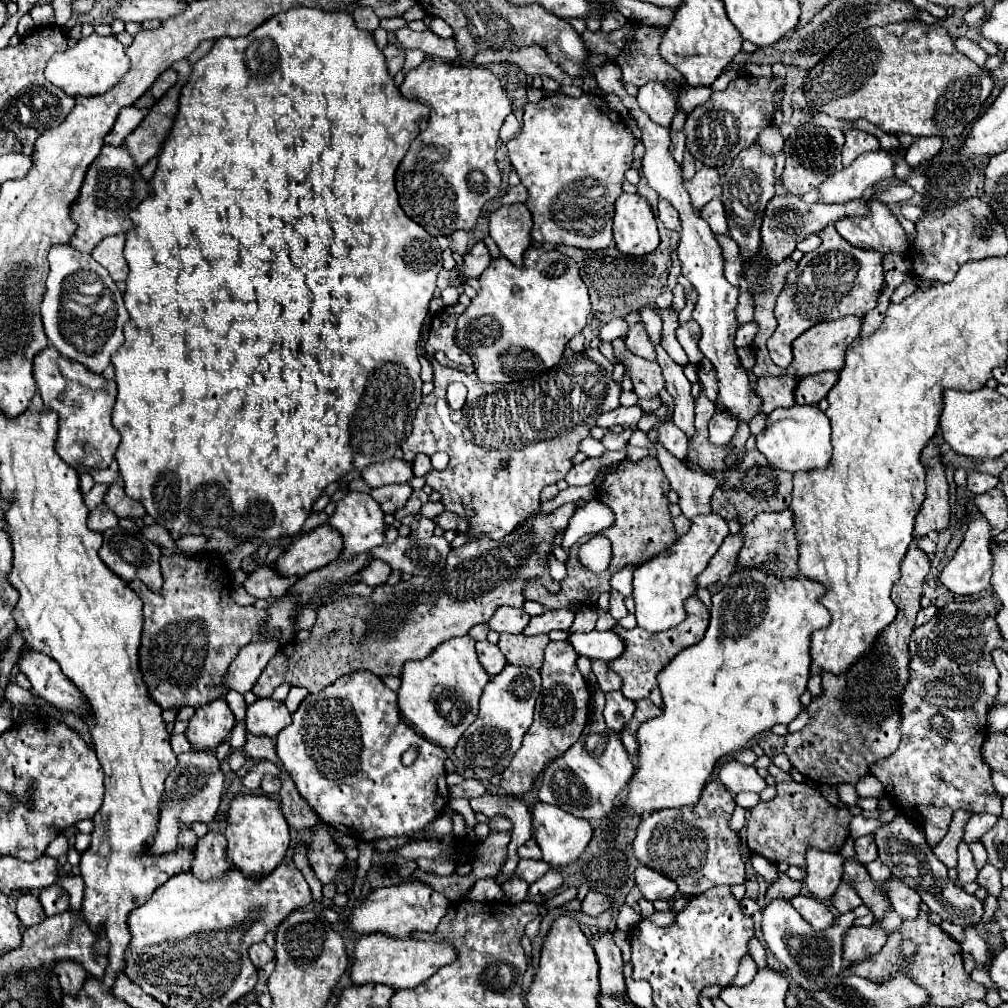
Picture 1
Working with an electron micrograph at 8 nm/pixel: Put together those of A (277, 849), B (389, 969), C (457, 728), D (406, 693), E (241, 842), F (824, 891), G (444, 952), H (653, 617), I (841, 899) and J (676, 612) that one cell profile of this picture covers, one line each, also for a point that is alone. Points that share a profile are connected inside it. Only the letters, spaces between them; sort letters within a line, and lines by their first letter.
A E
B G
C D
F
H J
I

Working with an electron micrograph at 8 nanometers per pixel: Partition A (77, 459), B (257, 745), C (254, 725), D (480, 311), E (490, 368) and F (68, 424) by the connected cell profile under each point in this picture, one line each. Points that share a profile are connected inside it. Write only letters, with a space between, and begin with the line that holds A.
A F
B
C
D E

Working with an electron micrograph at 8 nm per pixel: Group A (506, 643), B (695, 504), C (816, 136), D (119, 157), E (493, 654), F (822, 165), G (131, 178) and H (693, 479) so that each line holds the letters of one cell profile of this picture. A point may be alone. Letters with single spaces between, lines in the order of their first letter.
A
B H
C F
D G
E

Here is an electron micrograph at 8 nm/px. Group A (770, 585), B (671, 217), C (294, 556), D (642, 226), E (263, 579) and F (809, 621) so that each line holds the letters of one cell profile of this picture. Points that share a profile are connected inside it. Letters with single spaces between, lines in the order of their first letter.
A F
B
C
D
E

